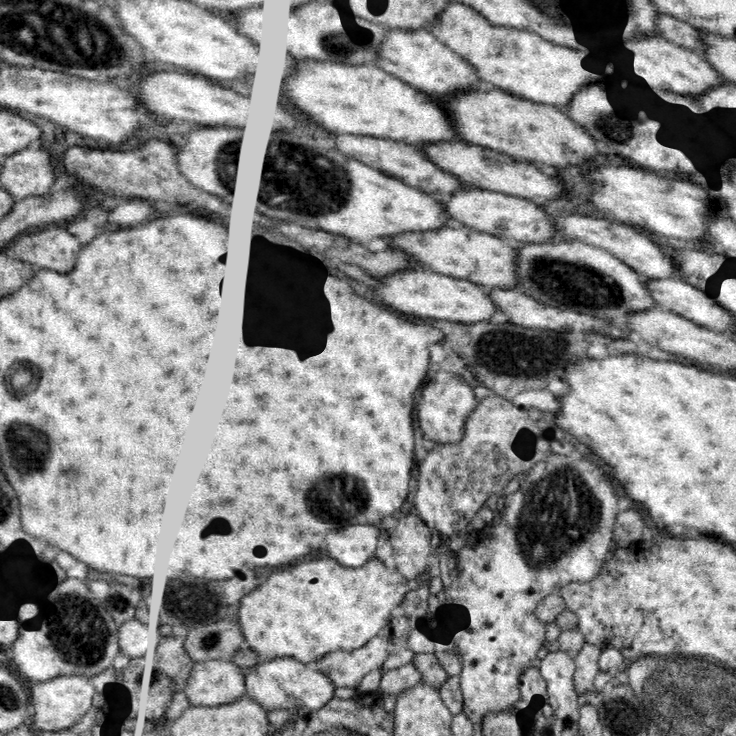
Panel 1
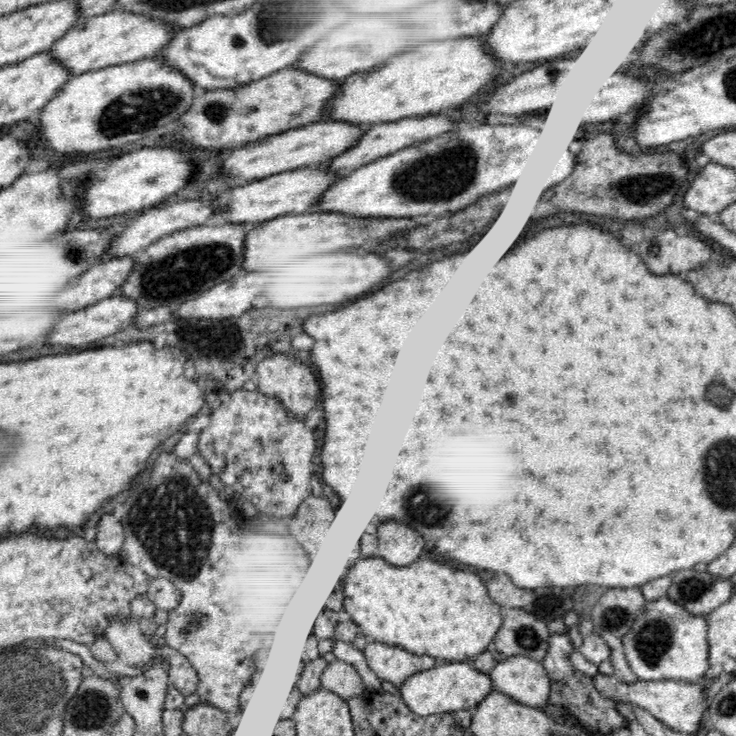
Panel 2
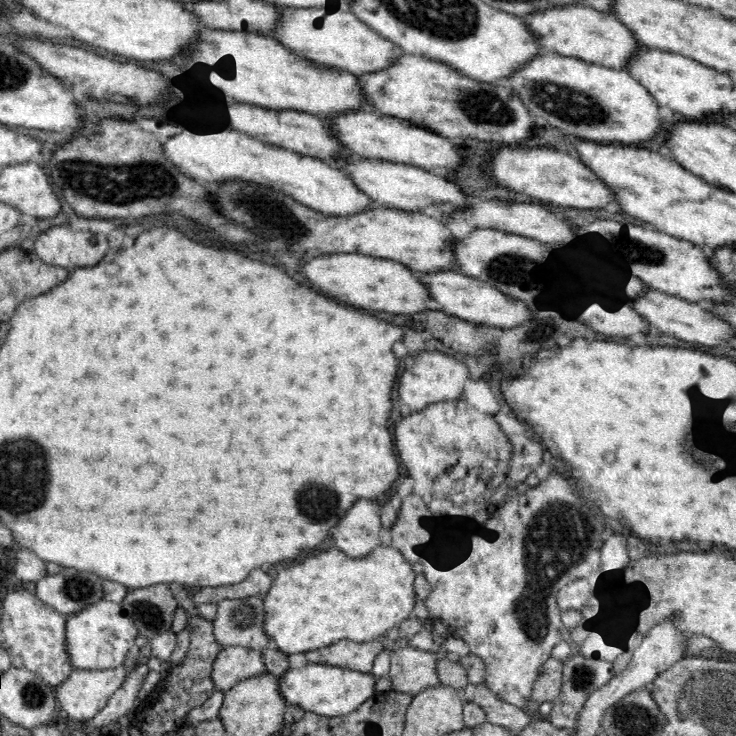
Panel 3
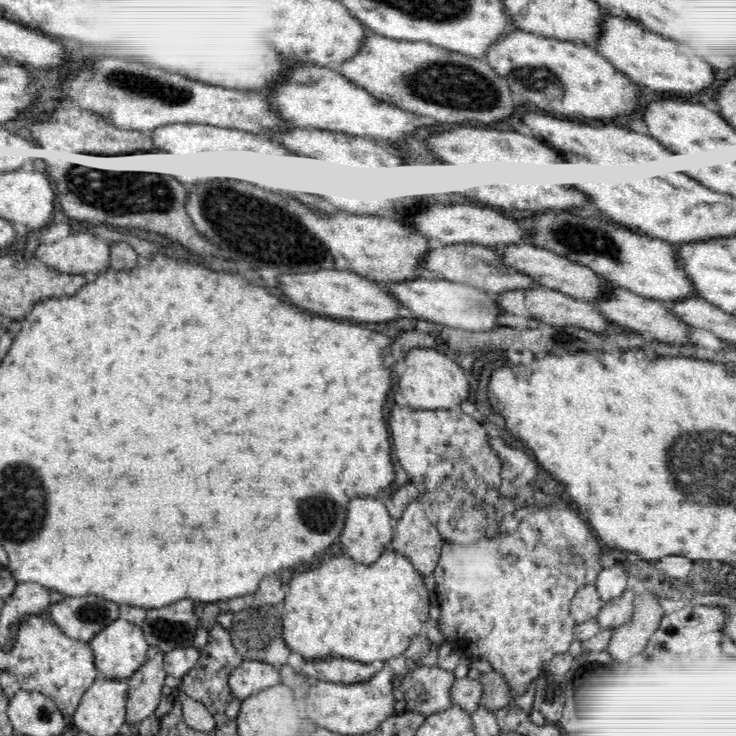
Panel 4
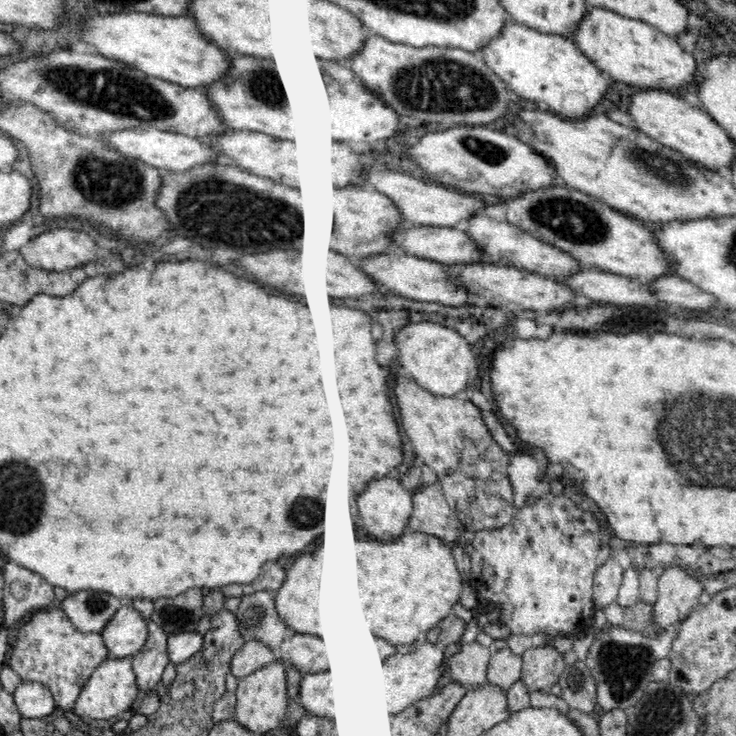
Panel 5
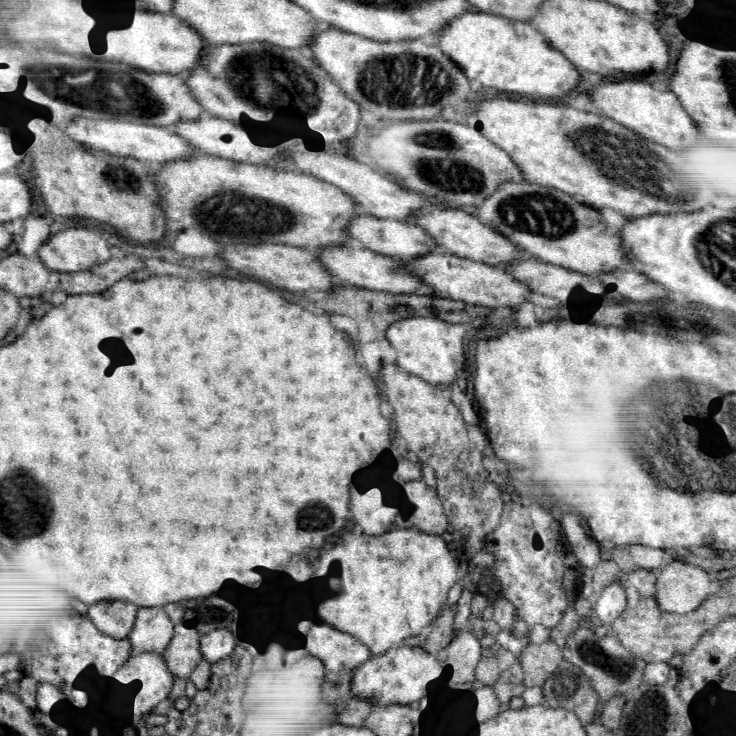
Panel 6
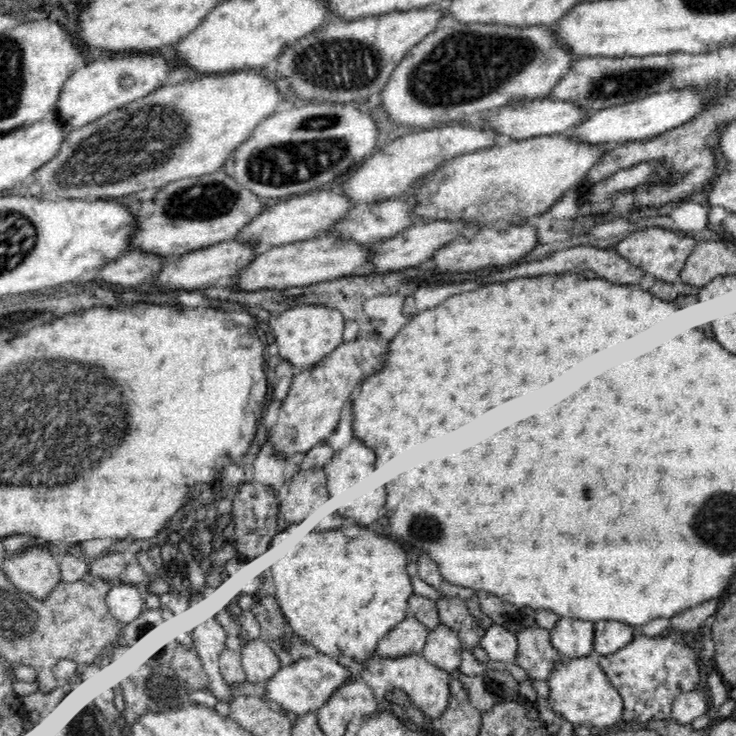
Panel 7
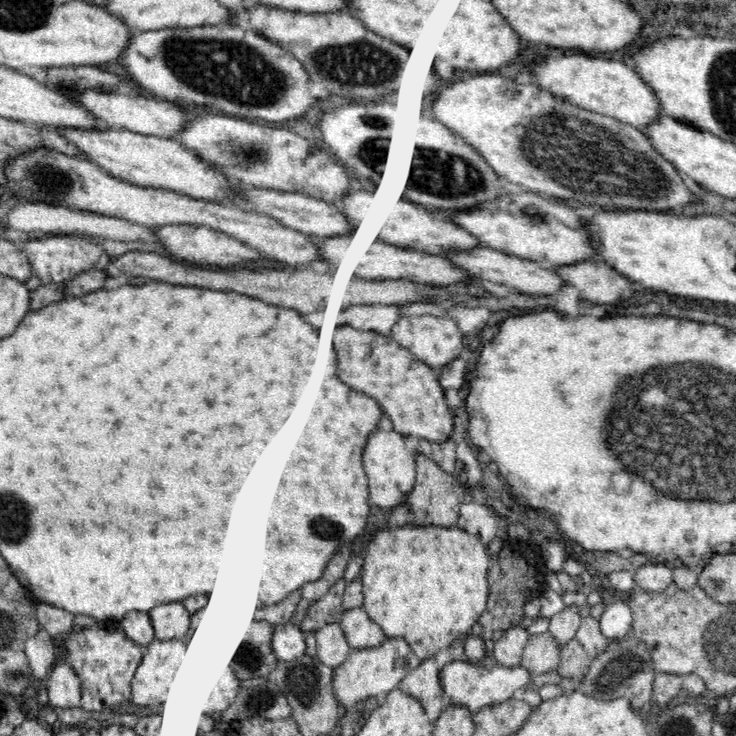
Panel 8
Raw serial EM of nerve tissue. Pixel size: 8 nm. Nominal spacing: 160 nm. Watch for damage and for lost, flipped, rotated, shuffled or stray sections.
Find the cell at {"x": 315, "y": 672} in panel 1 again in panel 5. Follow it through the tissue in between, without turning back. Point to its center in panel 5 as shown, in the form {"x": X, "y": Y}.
{"x": 391, "y": 686}

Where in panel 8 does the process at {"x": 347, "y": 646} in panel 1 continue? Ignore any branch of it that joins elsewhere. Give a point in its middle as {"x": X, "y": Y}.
{"x": 427, "y": 585}

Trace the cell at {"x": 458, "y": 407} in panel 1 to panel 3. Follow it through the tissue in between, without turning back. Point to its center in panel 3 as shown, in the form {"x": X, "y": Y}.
{"x": 435, "y": 377}

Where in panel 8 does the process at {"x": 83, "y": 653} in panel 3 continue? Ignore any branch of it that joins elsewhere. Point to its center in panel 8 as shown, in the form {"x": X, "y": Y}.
{"x": 172, "y": 621}

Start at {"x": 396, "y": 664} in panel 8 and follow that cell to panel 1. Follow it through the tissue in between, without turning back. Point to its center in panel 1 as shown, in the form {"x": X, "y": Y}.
{"x": 228, "y": 732}

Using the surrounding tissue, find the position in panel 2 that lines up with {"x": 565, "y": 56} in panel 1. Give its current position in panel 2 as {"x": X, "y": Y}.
{"x": 178, "y": 48}

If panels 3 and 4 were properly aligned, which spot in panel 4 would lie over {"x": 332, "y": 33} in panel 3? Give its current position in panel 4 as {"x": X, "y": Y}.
{"x": 332, "y": 23}

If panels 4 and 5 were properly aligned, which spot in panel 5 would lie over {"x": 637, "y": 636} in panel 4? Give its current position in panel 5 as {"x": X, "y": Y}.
{"x": 653, "y": 624}

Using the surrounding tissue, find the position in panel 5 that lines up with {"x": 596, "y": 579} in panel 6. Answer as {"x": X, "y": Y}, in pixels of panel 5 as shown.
{"x": 612, "y": 577}

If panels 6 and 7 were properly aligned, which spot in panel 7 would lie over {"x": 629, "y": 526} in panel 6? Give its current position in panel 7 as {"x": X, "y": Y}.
{"x": 101, "y": 518}

